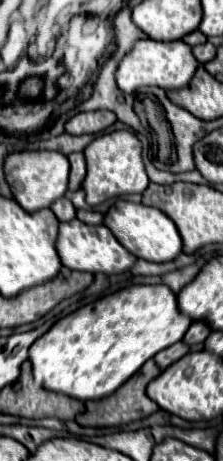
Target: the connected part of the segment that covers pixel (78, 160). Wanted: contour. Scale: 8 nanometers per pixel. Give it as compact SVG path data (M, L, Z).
M81 152L67 156L71 162L71 176L69 176L69 190L79 190L85 178L85 158Z

